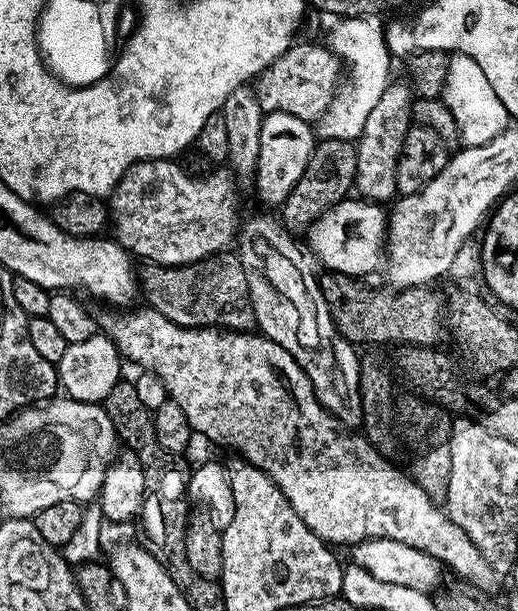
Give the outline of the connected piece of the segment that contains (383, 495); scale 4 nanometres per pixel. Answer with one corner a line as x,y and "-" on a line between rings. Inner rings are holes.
152,307
144,308
118,312
121,313
118,317
113,313
100,314
100,328
108,336
112,337
117,345
117,352
121,354
122,358
129,360
130,357
135,364
141,365
137,367
160,377
161,382
165,385
166,394
172,401
179,403
179,407
183,407
183,415
187,415
187,423
193,428
194,434
201,436
202,433
209,441
226,441
227,444
234,445
241,452
238,454
244,460
248,461
256,469
263,470
277,484
279,491
283,491
283,495
289,500
291,507
299,515
299,519
303,519
303,523
307,523
307,527
315,536
326,543
334,543
333,541
335,541
339,545
346,545
346,547
360,545
361,542
367,540
399,540
408,547
418,548
419,551
434,556
448,570
454,569
463,580
474,585
477,589
482,589
485,593
491,592
496,587
499,574
495,571
495,567
491,567
491,563
487,563
487,555
483,555
483,551
479,551
479,547
475,547
475,543
471,543
471,539
467,539
467,531
463,531
463,527
459,527
459,523
455,523
450,519
448,512
438,502
430,499
427,491
423,491
423,487
419,487
412,476
406,475
404,472
401,474
395,466
391,465
384,455
377,450
378,446
369,440
368,436
360,435
361,437
356,437
356,432
346,431
342,428
336,418
317,401
312,384
308,381
307,375
300,369
299,363
279,343
273,342
257,331
226,331
218,328
188,329
182,325
177,325
174,321
167,320
157,309

